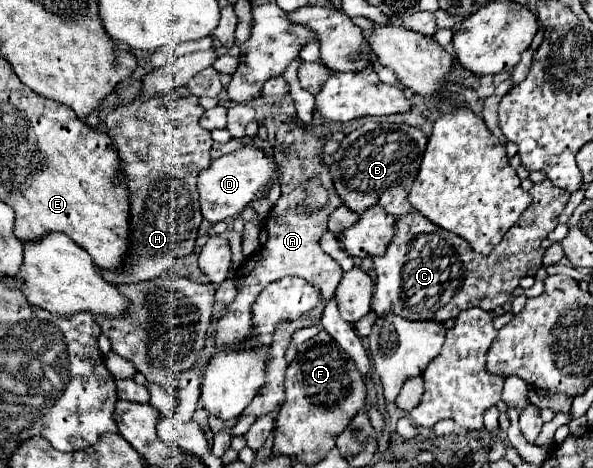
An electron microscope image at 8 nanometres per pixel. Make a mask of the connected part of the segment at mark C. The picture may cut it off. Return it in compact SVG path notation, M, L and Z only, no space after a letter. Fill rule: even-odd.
M549 180L533 184L529 194L533 204L521 214L519 222L507 230L501 244L493 248L489 256L473 252L463 238L431 224L419 212L401 216L395 224L397 234L387 252L373 258L377 278L371 310L377 316L393 312L407 320L445 322L467 308L477 306L491 312L497 306L503 306L511 298L519 280L535 276L543 266L545 250L541 248L541 242L559 224L557 218L571 196L565 188L559 188Z

